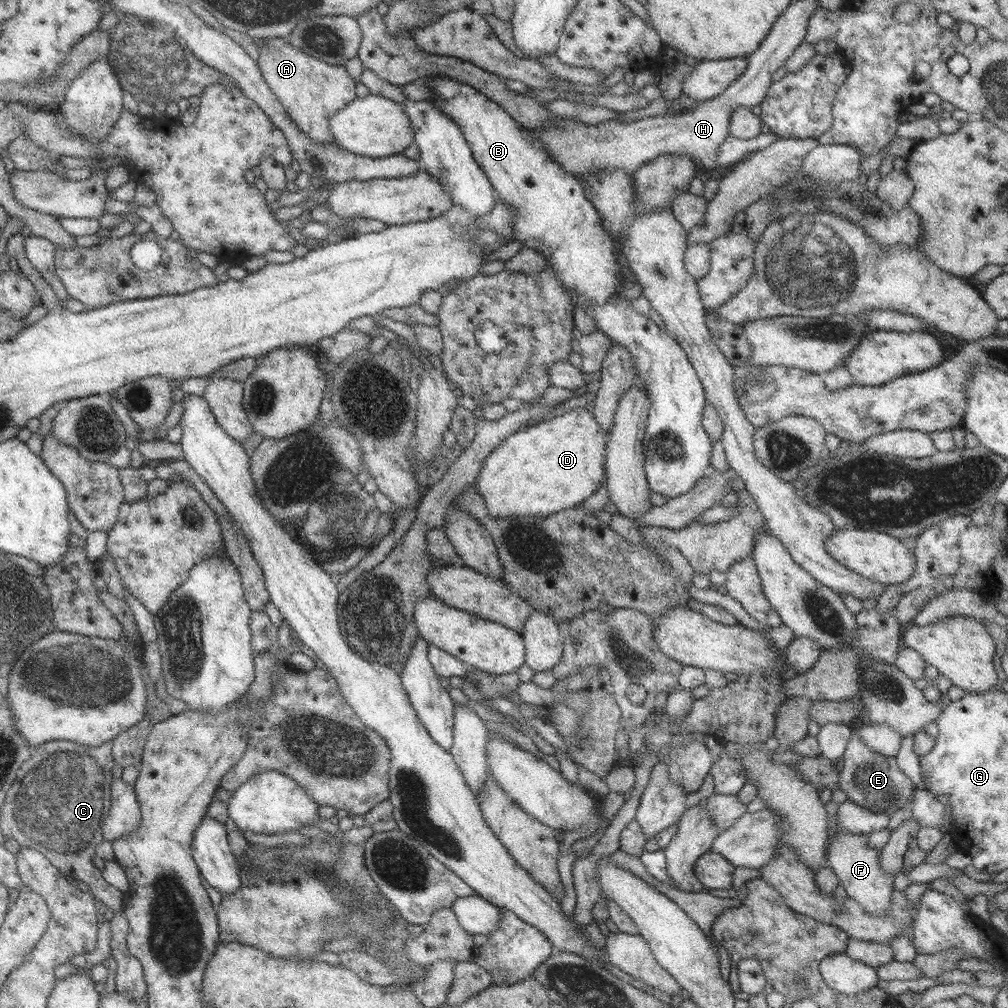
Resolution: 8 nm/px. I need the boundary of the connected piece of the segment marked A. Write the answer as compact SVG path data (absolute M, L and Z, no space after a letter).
M286 38L258 41L259 69L295 126L314 142L335 142L330 119L357 97L357 82L344 66L329 65L294 48Z

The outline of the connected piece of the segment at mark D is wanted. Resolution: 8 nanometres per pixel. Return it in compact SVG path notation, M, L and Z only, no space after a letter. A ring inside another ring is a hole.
M578 407L549 421L540 420L522 427L492 451L476 478L476 488L485 499L492 516L505 521L514 516L547 517L558 511L573 508L590 498L605 478L605 445L607 432L587 407Z

